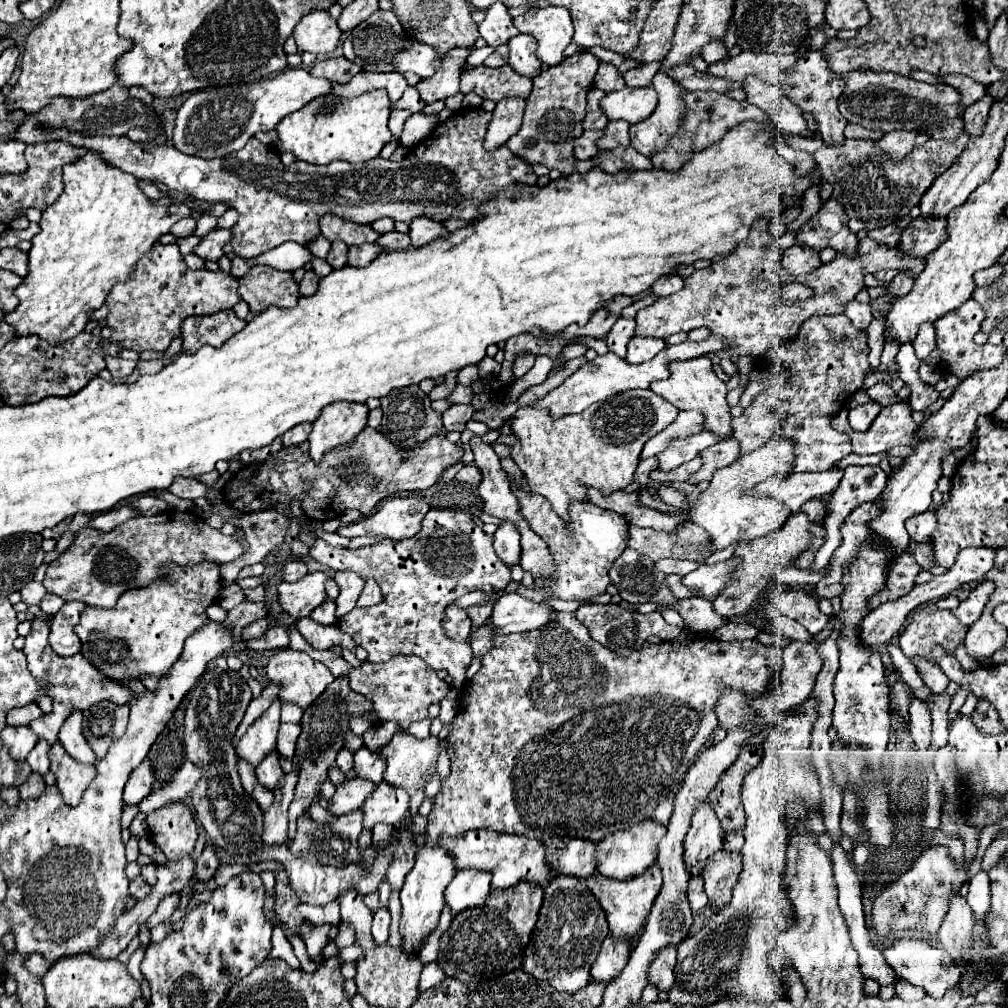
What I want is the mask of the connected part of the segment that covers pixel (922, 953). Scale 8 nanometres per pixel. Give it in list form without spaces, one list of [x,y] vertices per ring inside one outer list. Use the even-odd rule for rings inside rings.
[[[897,940],[891,948],[883,950],[883,956],[887,960],[887,964],[891,964],[891,968],[897,972],[899,978],[921,986],[927,994],[935,996],[935,998],[943,998],[945,992],[953,990],[959,986],[961,980],[961,970],[947,958],[943,958],[943,950],[941,948],[933,948],[927,942],[921,940]]]

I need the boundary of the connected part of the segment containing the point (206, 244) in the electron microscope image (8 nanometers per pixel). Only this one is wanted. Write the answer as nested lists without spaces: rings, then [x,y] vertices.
[[[215,230],[211,234],[207,234],[201,244],[193,250],[197,256],[201,256],[203,260],[219,260],[225,252],[223,252],[223,246],[233,238],[233,232],[231,230]]]

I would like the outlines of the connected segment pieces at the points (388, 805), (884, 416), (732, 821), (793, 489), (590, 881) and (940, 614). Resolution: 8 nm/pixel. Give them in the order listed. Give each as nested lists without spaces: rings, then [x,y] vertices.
[[[387,782],[377,784],[375,796],[363,804],[363,826],[373,828],[377,822],[383,824],[407,824],[413,832],[425,832],[427,818],[421,814],[411,814],[409,810],[409,796],[403,792],[403,788],[395,788]]]
[[[895,402],[891,406],[885,406],[865,434],[851,430],[851,426],[847,424],[845,410],[835,414],[835,428],[851,436],[853,452],[857,454],[887,452],[897,444],[919,446],[921,440],[917,436],[918,427],[912,418],[909,402]]]
[[[753,746],[743,748],[735,764],[721,776],[719,784],[711,792],[711,802],[715,804],[715,812],[723,824],[723,830],[727,832],[741,830],[741,826],[745,826],[745,814],[741,806],[741,786],[745,774],[759,764],[761,760],[761,756],[757,756],[759,752],[761,750],[755,752]]]
[[[827,470],[827,472],[803,472],[803,474],[789,474],[781,480],[775,476],[755,484],[747,492],[751,496],[771,496],[779,498],[791,512],[797,512],[807,500],[833,492],[843,478],[843,470]]]
[[[653,864],[643,874],[629,878],[629,880],[613,880],[613,878],[605,878],[601,874],[593,874],[587,878],[587,888],[593,892],[593,896],[601,904],[601,908],[607,916],[611,936],[615,940],[633,940],[639,936],[639,932],[645,924],[645,918],[661,890],[661,872],[659,872],[659,866]]]
[[[925,604],[911,616],[901,632],[901,650],[907,658],[923,656],[933,662],[931,644],[943,644],[953,654],[955,646],[965,638],[965,628],[955,620],[951,610],[941,610],[935,604]]]

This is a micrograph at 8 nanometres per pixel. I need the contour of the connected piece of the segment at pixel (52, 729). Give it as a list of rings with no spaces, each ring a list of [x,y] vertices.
[[[37,618],[31,620],[31,632],[25,636],[25,656],[27,656],[31,674],[49,684],[49,696],[53,700],[53,712],[33,720],[29,724],[29,728],[39,738],[53,744],[53,742],[57,742],[57,732],[59,732],[63,720],[75,708],[87,710],[103,700],[109,700],[113,704],[127,704],[131,700],[131,692],[127,688],[123,688],[121,684],[107,680],[107,676],[99,676],[99,672],[95,672],[95,668],[91,668],[91,664],[87,664],[87,660],[83,660],[81,654],[75,654],[71,658],[55,656],[55,652],[51,650],[49,642],[47,642],[47,636],[49,636],[49,624],[45,624],[45,620],[37,620]]]

